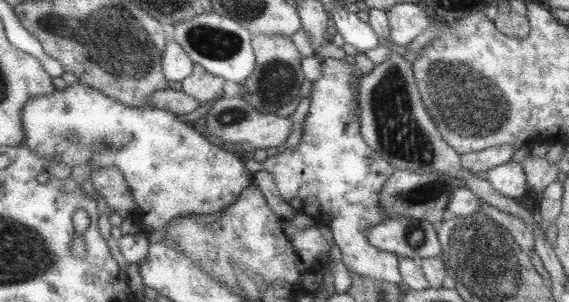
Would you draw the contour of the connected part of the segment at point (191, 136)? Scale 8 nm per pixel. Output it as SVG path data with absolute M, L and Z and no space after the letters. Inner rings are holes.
M76 83L71 86L66 86L63 90L54 90L54 92L49 95L44 94L44 96L34 96L34 98L26 100L22 106L21 124L24 136L23 142L18 146L26 146L33 152L36 152L36 155L39 156L39 158L45 160L46 165L51 163L52 156L58 156L59 162L62 162L62 164L65 164L70 169L76 165L84 164L92 166L92 170L101 171L106 167L118 167L118 171L122 174L126 186L130 188L132 199L134 199L134 206L144 214L143 223L145 230L151 231L162 228L166 222L170 222L171 219L180 216L221 212L224 207L228 206L228 204L232 204L236 198L238 198L244 188L253 184L253 174L248 172L246 165L244 165L240 158L236 158L234 154L222 150L222 148L219 148L219 143L209 139L198 128L189 123L180 122L177 115L167 112L166 110L160 110L150 106L128 106L122 104L122 102L118 102L118 100L110 98L110 96L106 96L105 94L94 90L92 87L84 83Z

